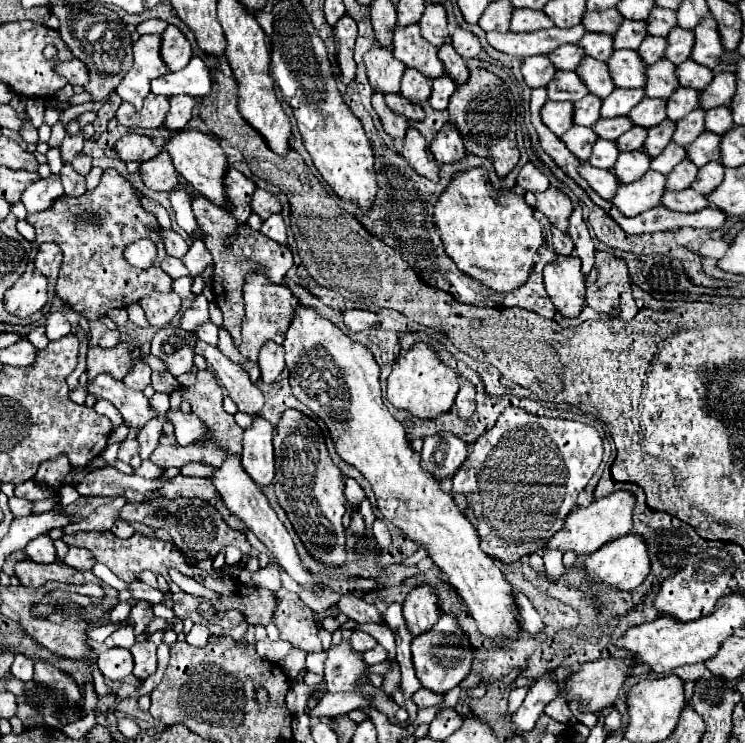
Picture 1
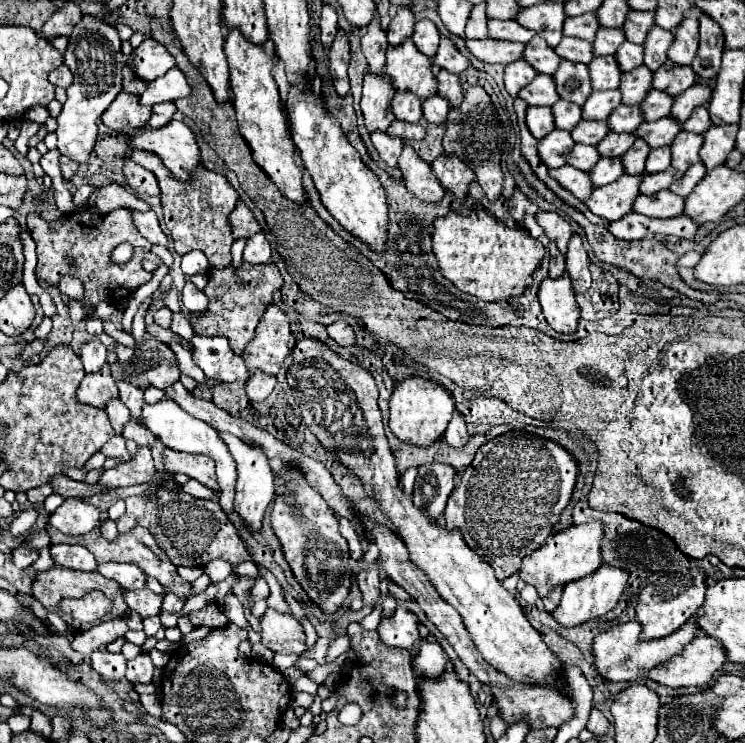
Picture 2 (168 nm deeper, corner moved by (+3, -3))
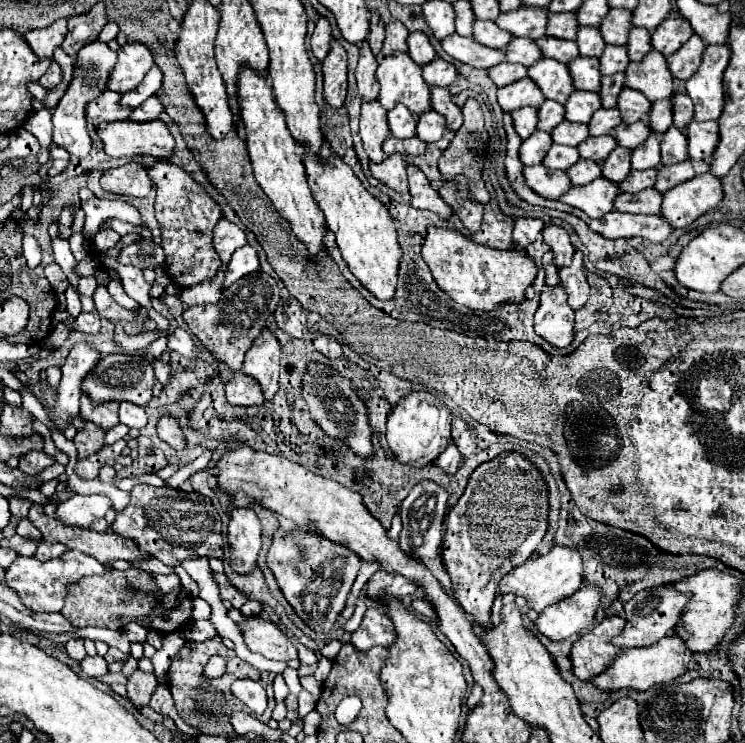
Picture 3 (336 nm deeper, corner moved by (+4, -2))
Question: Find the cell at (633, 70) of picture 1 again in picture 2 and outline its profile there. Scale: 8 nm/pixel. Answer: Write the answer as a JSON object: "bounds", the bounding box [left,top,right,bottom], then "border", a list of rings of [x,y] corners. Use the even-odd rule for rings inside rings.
{"bounds":[588,55,620,91],"border":[[[612,55],[606,57],[594,57],[588,63],[590,71],[590,81],[594,91],[604,91],[604,89],[618,89],[620,85],[620,69],[616,69],[616,59]]]}

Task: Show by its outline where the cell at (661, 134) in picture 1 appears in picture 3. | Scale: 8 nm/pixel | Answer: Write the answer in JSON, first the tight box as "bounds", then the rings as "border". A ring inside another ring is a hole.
{"bounds":[603,146,631,182],"border":[[[617,146],[603,162],[603,176],[613,182],[625,180],[625,176],[631,172],[631,152],[631,148],[627,150],[623,146]]]}

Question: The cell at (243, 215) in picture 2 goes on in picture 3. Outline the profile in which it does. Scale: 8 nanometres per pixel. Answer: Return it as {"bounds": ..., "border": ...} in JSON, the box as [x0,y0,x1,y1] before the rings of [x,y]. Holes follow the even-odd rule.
{"bounds":[213,218,247,262],"border":[[[221,218],[219,224],[213,230],[213,246],[215,246],[217,254],[221,256],[221,260],[229,262],[231,256],[233,256],[233,252],[237,248],[245,246],[245,244],[247,244],[245,232],[237,224],[229,222],[227,218]]]}

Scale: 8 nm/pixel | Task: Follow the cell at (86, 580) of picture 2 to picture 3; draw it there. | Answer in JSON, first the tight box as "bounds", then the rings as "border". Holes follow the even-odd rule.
{"bounds":[63,568,191,634],"border":[[[135,568],[127,572],[115,570],[105,576],[91,576],[79,580],[79,584],[71,584],[71,592],[67,592],[67,600],[63,606],[63,616],[77,628],[97,626],[97,628],[119,630],[129,622],[139,622],[147,630],[157,630],[167,634],[187,624],[191,616],[191,592],[179,588],[171,590],[169,594],[161,594],[151,574]]]}

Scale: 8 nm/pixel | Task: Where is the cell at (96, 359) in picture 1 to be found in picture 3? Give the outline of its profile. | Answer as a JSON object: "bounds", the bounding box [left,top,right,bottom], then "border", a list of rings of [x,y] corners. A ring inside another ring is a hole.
{"bounds":[81,394,119,430],"border":[[[87,394],[81,396],[81,416],[85,420],[99,424],[103,430],[113,428],[119,422],[117,412],[119,412],[119,402],[115,400],[111,404],[91,404],[91,398]]]}

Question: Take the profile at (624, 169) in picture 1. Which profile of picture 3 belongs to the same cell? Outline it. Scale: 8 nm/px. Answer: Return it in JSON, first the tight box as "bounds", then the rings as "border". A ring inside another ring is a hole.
{"bounds":[567,160,603,186],"border":[[[579,160],[577,164],[573,164],[567,170],[567,174],[575,186],[583,186],[583,184],[589,184],[591,180],[603,176],[603,170],[601,170],[601,164],[595,164],[593,160]]]}

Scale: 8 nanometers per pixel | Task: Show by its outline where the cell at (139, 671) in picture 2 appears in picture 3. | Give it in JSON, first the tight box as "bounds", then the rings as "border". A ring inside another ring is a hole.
{"bounds":[127,668,157,708],"border":[[[137,668],[129,676],[129,682],[127,682],[127,698],[133,702],[135,708],[143,708],[149,704],[149,698],[151,698],[151,692],[155,690],[155,686],[157,686],[155,674],[149,674],[149,672],[143,672]]]}

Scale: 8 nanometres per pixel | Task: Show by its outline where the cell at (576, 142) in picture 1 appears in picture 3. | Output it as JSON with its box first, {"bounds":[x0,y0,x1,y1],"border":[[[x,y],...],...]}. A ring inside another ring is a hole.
{"bounds":[521,130,555,166],"border":[[[537,130],[533,132],[527,140],[523,140],[521,144],[521,162],[525,166],[535,166],[535,164],[543,164],[543,156],[547,154],[547,148],[551,148],[551,144],[555,144],[551,140],[551,134],[549,132],[543,132],[543,130]]]}

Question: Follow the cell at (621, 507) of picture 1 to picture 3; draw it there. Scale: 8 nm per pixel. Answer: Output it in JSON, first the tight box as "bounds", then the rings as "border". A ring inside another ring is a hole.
{"bounds":[497,544,585,612],"border":[[[555,544],[551,552],[537,556],[537,558],[529,558],[525,564],[517,566],[507,576],[503,576],[503,580],[497,588],[497,594],[513,592],[517,596],[525,596],[525,600],[529,600],[531,608],[541,612],[545,606],[551,606],[555,602],[563,600],[565,596],[571,596],[573,592],[577,592],[583,582],[585,582],[583,580],[583,558],[581,558],[579,550],[575,546]]]}

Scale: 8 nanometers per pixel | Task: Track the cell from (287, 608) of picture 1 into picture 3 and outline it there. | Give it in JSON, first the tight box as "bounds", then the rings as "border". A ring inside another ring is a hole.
{"bounds":[243,616,297,662],"border":[[[251,616],[243,626],[243,638],[251,652],[259,652],[269,660],[289,662],[297,658],[295,644],[287,634],[271,620],[261,616]]]}

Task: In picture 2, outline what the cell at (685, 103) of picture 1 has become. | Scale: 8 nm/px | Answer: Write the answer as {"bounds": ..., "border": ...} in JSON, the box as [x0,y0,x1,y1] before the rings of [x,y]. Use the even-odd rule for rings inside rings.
{"bounds":[640,89,672,121],"border":[[[650,89],[648,95],[644,97],[644,101],[640,103],[640,111],[644,121],[658,121],[662,117],[670,115],[670,107],[672,107],[672,97],[668,97],[666,93],[656,93],[656,89]]]}

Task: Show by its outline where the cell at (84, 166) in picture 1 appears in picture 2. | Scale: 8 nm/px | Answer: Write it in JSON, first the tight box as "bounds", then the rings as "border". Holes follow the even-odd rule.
{"bounds":[60,157,78,181],"border":[[[60,157],[60,169],[62,169],[62,177],[68,181],[68,179],[72,179],[74,175],[76,175],[76,171],[78,171],[78,163],[76,161],[72,161],[70,157]]]}

